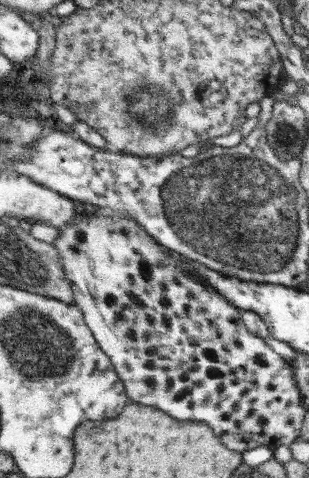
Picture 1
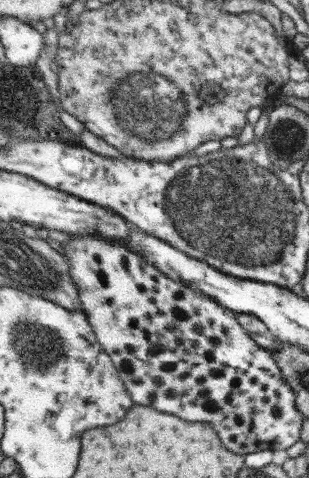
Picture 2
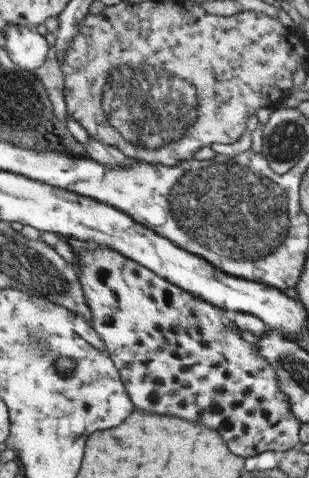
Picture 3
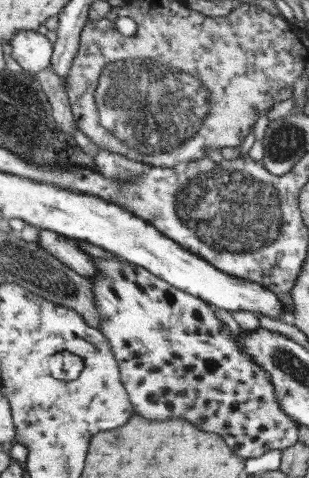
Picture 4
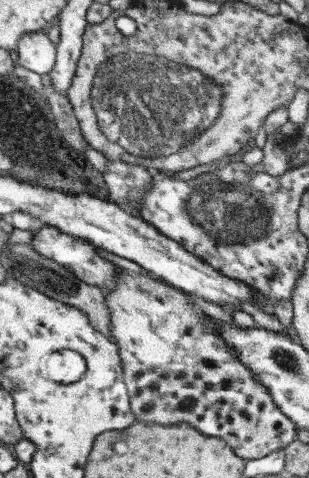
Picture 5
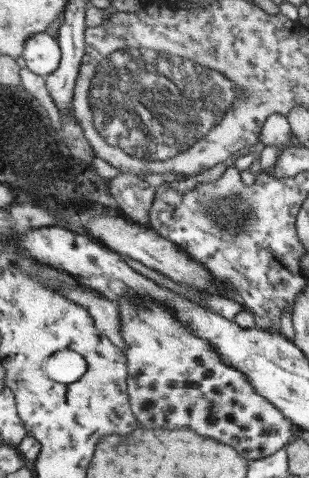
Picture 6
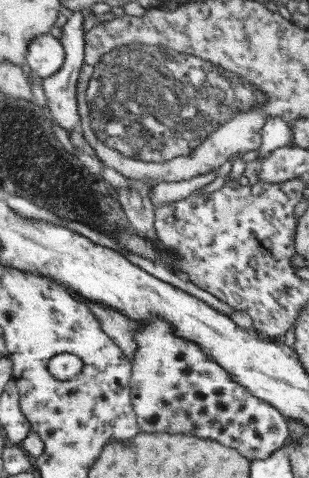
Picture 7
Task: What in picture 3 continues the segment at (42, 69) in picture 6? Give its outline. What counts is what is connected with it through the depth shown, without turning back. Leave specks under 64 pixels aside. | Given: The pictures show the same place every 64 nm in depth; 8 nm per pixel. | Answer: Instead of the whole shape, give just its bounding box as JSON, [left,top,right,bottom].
[7,26,51,72]

